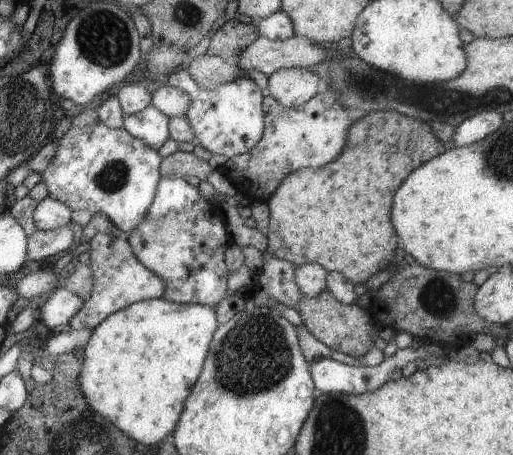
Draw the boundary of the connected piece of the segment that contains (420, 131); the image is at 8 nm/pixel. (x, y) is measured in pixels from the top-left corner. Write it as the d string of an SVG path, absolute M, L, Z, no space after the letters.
M398 112L367 113L348 132L349 148L325 168L304 168L292 172L267 200L270 226L267 232L267 254L285 259L297 267L317 263L328 271L339 270L353 283L365 283L377 272L385 270L393 260L399 238L391 226L391 202L403 180L423 163L445 152L443 142L431 132L429 123L411 119Z

